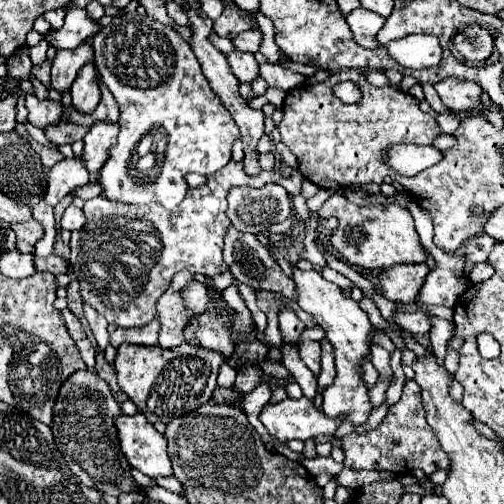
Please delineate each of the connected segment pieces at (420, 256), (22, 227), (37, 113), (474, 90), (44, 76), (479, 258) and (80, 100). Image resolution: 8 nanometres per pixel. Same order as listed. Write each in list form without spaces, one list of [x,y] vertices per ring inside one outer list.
[[[334,192],[318,210],[322,218],[336,216],[338,228],[332,230],[330,246],[352,266],[362,266],[368,270],[388,270],[396,264],[426,262],[426,250],[418,240],[412,216],[406,208],[398,204],[378,204],[370,208],[358,208],[350,204],[342,194]]]
[[[28,220],[28,222],[22,222],[22,224],[14,224],[12,230],[16,232],[18,252],[34,252],[36,242],[44,236],[44,228],[36,220]]]
[[[28,94],[26,96],[26,108],[28,108],[28,120],[36,128],[44,130],[52,124],[60,124],[60,114],[62,114],[62,104],[54,100],[38,100],[36,96]]]
[[[446,78],[446,80],[438,82],[434,88],[436,88],[438,96],[442,98],[442,102],[456,114],[468,114],[468,112],[478,110],[478,106],[480,106],[482,88],[476,82]]]
[[[49,60],[44,61],[40,68],[39,66],[33,66],[32,73],[36,79],[43,83],[46,87],[50,86],[50,68],[52,62]]]
[[[478,234],[478,236],[470,238],[468,244],[466,244],[466,248],[464,248],[466,260],[470,264],[486,262],[488,256],[490,256],[490,252],[492,252],[492,248],[494,248],[494,244],[496,244],[496,240],[492,236],[488,236],[488,234]]]
[[[84,64],[84,68],[80,70],[80,74],[76,76],[72,88],[70,88],[70,96],[72,96],[72,106],[92,114],[100,102],[100,76],[96,72],[96,66]]]

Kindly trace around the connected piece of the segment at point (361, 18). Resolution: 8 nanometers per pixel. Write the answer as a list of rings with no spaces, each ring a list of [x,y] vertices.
[[[356,8],[346,16],[346,22],[348,22],[350,32],[352,32],[358,46],[372,48],[372,50],[376,46],[382,46],[380,42],[376,42],[376,34],[384,26],[382,16],[378,16],[376,12],[370,12],[366,8]]]

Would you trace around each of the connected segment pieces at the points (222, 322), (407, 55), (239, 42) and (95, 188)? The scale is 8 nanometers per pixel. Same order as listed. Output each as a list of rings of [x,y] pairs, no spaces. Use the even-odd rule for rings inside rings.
[[[230,310],[230,318],[212,318],[208,314],[200,314],[200,328],[196,330],[196,340],[204,348],[212,348],[216,352],[222,352],[226,358],[232,356],[234,344],[230,342],[230,324],[232,324],[234,310]]]
[[[404,36],[384,44],[388,54],[408,70],[434,68],[442,58],[442,46],[436,36]]]
[[[256,28],[256,30],[248,30],[248,32],[238,34],[238,38],[234,38],[232,42],[234,42],[234,46],[238,50],[256,54],[260,50],[260,46],[262,46],[262,40],[264,40],[264,34],[262,34],[260,28]]]
[[[90,182],[87,185],[84,185],[80,188],[75,188],[71,193],[86,201],[101,195],[102,192],[103,189],[99,182],[96,183]]]

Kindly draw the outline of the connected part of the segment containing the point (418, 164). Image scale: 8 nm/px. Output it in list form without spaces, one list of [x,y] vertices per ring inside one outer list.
[[[398,144],[392,146],[386,154],[386,162],[402,176],[416,176],[418,172],[438,164],[440,160],[442,152],[433,146]]]

